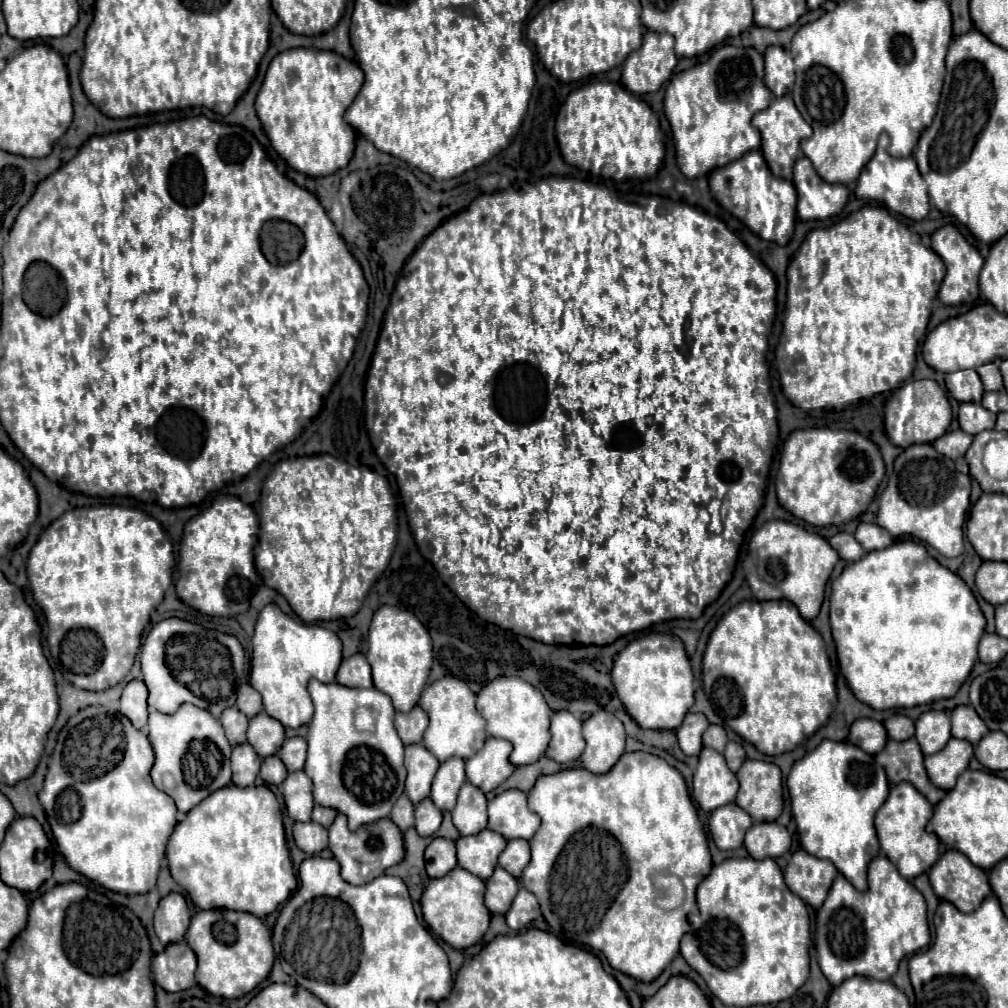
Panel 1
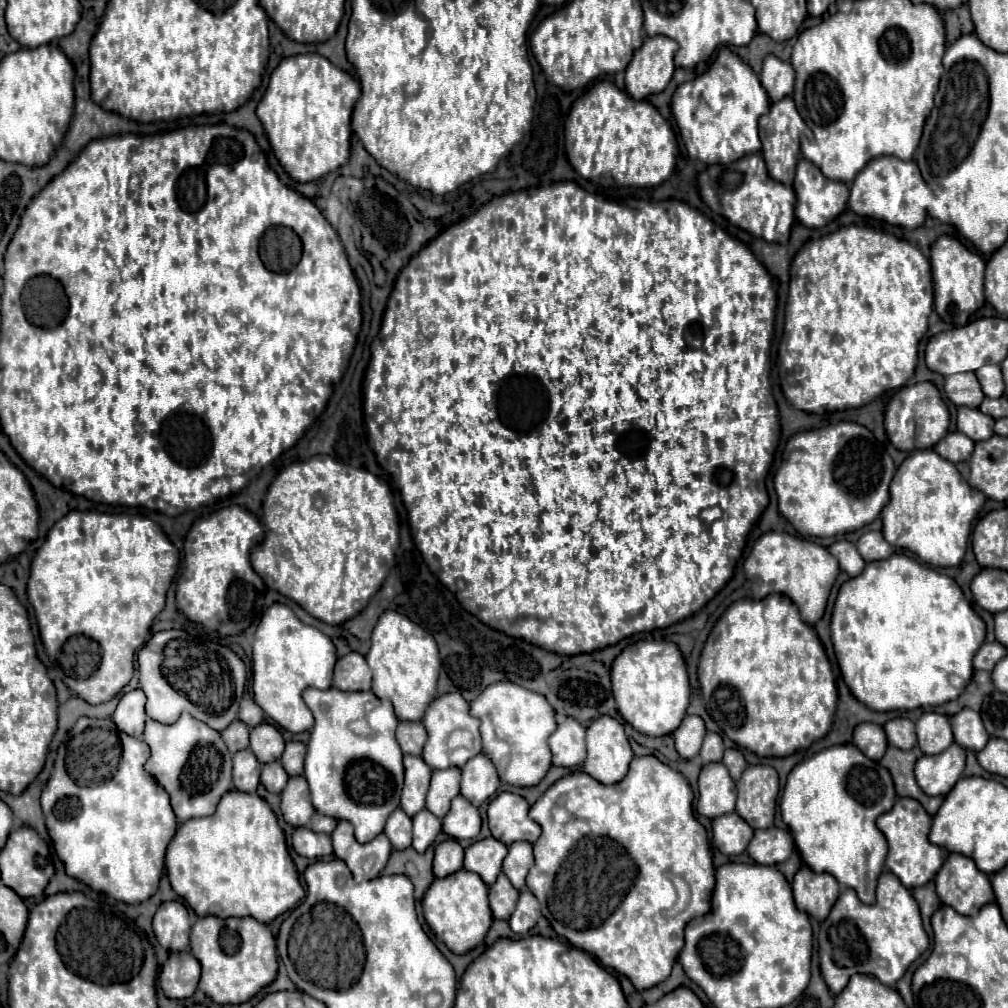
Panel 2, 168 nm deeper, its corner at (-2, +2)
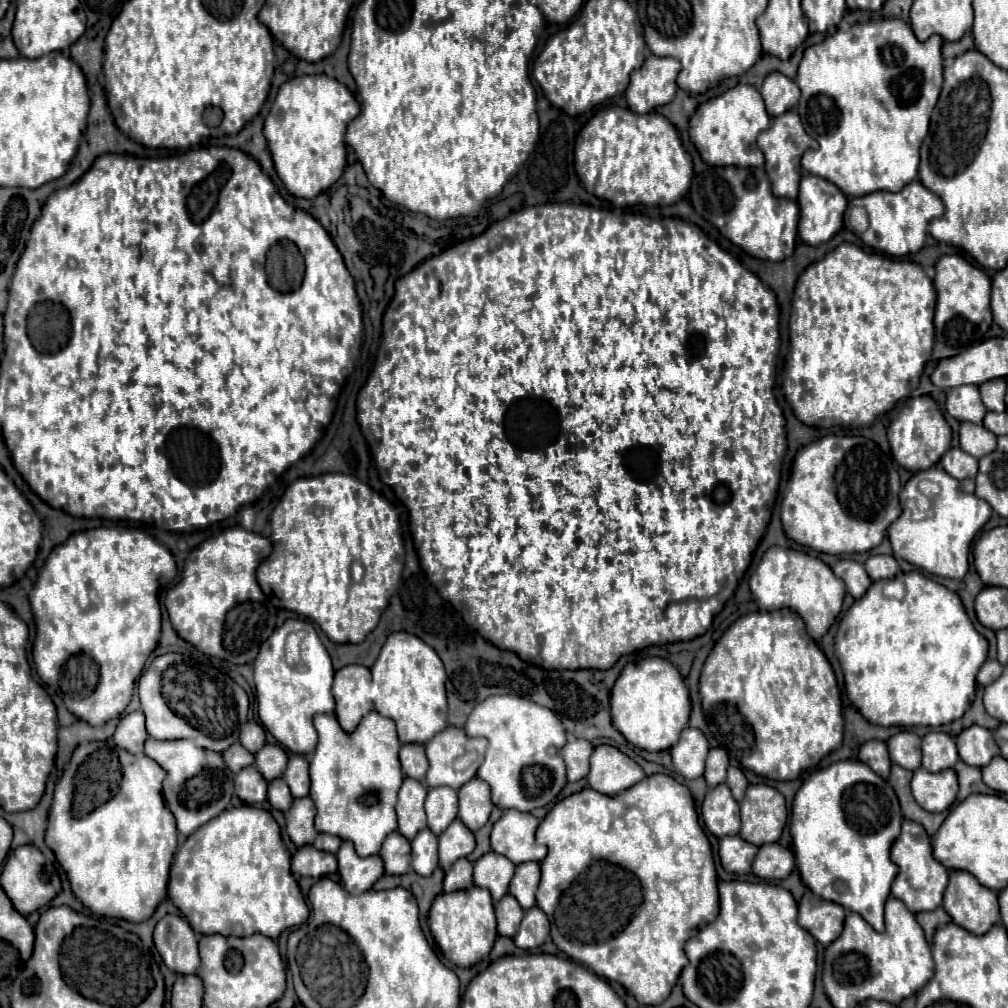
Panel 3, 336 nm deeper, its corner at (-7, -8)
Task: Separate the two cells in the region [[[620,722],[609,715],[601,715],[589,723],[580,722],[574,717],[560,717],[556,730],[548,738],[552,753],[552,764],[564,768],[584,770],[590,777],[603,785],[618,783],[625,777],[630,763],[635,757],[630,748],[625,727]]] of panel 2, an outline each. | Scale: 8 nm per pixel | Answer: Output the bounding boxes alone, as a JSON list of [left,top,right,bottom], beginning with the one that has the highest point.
[[579,715,635,785],[548,717,587,768]]

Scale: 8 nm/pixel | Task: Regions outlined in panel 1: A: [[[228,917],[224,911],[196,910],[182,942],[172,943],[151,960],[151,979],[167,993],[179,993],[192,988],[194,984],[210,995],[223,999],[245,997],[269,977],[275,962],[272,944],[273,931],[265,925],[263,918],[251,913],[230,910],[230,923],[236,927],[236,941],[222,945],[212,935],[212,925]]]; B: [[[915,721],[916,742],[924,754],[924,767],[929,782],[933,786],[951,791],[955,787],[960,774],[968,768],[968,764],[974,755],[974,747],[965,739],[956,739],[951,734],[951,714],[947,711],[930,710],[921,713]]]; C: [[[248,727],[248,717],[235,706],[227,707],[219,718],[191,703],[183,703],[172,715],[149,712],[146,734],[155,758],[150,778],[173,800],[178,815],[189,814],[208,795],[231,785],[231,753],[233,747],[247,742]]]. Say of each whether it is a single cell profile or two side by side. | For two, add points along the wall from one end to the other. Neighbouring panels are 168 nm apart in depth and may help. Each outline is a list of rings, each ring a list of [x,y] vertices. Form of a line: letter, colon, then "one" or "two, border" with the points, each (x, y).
A: two, border (183, 940), (196, 957), (195, 983)
B: two, border (952, 735), (940, 750), (924, 756)
C: two, border (219, 718), (220, 726), (223, 729), (227, 742), (232, 748)

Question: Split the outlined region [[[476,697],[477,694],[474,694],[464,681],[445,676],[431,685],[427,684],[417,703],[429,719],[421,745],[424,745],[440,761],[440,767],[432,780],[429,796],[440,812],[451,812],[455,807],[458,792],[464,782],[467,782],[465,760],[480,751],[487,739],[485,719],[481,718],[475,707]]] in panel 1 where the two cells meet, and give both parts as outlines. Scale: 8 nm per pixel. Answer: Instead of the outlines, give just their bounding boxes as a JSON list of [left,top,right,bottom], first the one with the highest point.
[[417,676,487,764],[429,759,467,812]]

